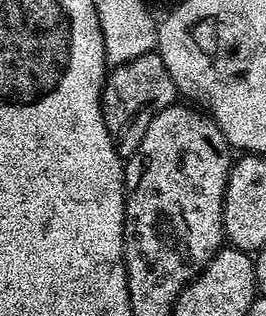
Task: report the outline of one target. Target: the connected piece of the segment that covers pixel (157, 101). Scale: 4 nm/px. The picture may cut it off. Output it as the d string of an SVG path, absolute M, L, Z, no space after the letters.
M155 51L144 53L122 65L114 65L108 70L105 85L101 89L101 110L107 123L117 154L122 159L132 158L151 119L167 106L178 100L179 94L167 71L167 63Z

